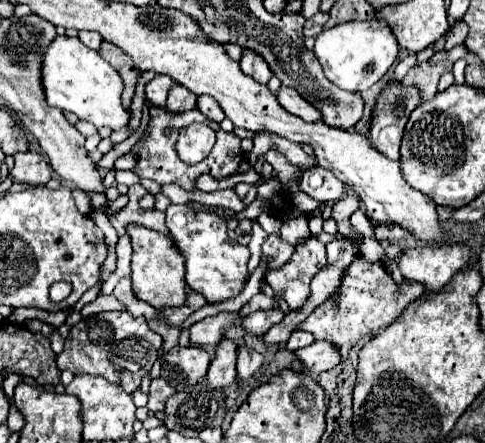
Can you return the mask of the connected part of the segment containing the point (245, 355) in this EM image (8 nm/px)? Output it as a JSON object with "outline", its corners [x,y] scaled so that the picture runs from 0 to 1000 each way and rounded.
{"outline":[[[499,783],[499,788],[491,792],[491,819],[487,819],[491,851],[495,851],[495,856],[515,856],[528,837],[536,837],[540,819],[544,819],[544,806],[540,806],[536,797]]]}

